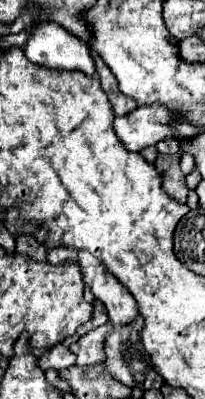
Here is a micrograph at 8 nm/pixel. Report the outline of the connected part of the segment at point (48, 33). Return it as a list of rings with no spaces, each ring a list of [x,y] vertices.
[[[52,21],[36,25],[22,49],[32,63],[94,75],[94,61],[88,45]]]

